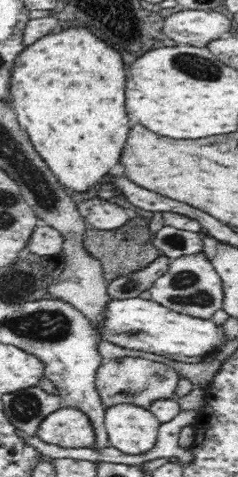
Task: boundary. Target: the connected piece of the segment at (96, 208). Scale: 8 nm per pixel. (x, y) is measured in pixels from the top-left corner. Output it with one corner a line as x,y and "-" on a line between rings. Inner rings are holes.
98,198
82,201
79,211
86,222
100,230
114,230
130,220
124,208

